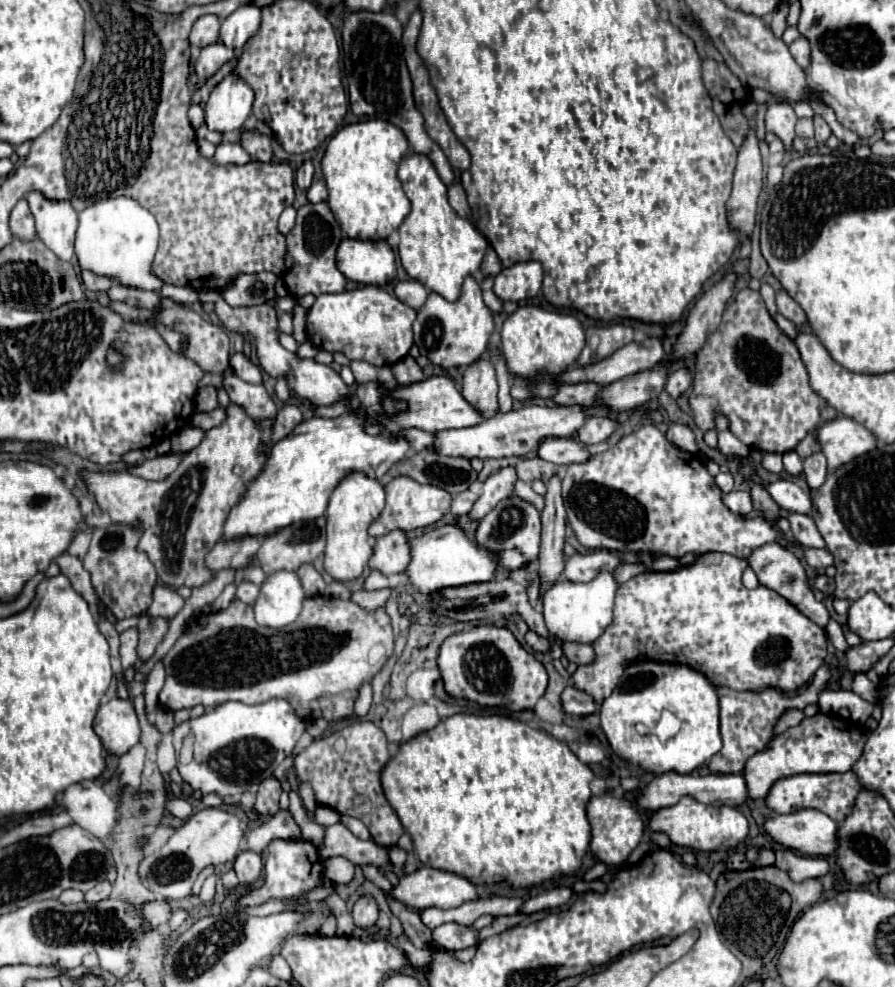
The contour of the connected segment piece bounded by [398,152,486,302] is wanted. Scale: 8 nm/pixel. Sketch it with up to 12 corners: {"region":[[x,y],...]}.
{"region":[[424,154],[398,180],[400,224],[410,278],[454,302],[480,270],[486,240],[448,204]]}

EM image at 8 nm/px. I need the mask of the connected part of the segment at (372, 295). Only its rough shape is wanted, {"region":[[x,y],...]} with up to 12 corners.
{"region":[[378,286],[320,294],[318,350],[390,366],[414,344],[416,310]]}

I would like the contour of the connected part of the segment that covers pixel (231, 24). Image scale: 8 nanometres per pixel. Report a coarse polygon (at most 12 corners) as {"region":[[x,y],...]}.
{"region":[[240,6],[222,22],[220,38],[240,54],[260,28],[260,8]]}

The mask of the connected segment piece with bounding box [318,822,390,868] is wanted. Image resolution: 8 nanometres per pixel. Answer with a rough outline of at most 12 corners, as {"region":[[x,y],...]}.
{"region":[[332,824],[318,846],[322,860],[344,856],[352,864],[390,864],[386,848]]}

